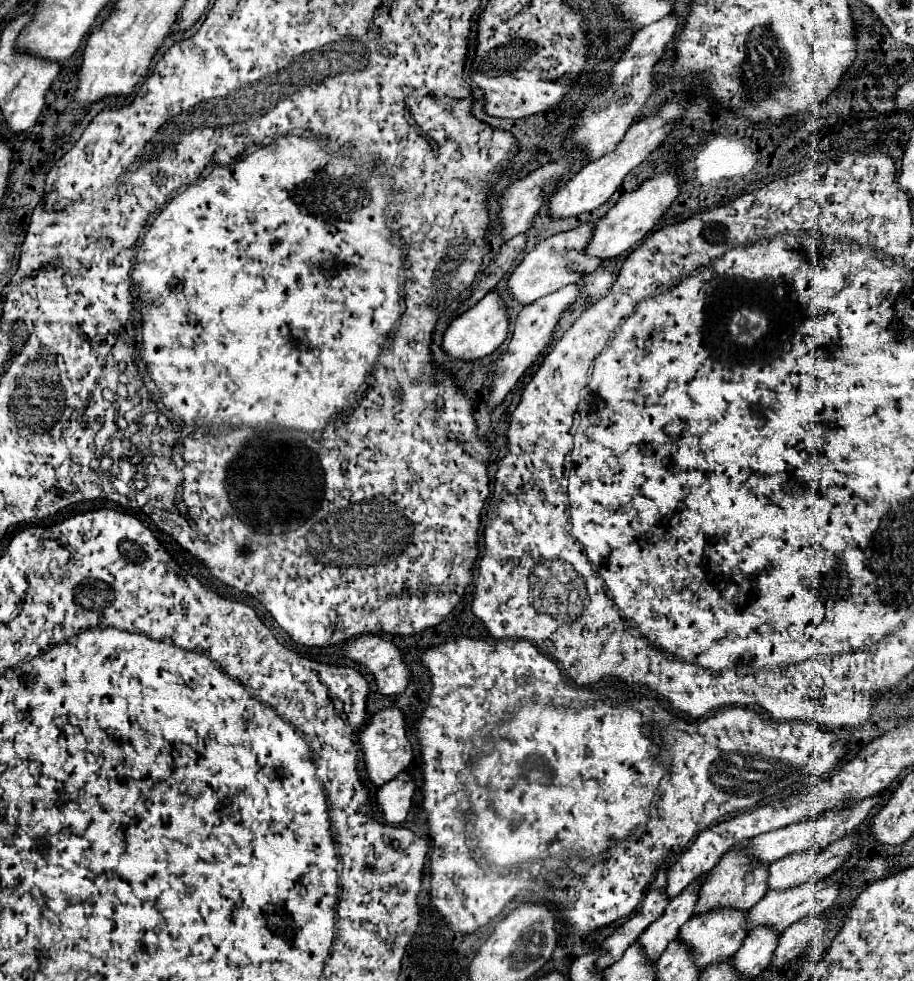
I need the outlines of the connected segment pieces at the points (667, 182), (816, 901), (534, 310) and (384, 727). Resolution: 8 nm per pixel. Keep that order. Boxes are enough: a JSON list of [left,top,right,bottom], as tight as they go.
[[584,172,678,260],[746,880,840,932],[486,284,582,410],[358,708,412,786]]

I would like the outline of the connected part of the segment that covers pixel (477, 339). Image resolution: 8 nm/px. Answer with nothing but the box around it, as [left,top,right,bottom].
[442,292,508,362]

